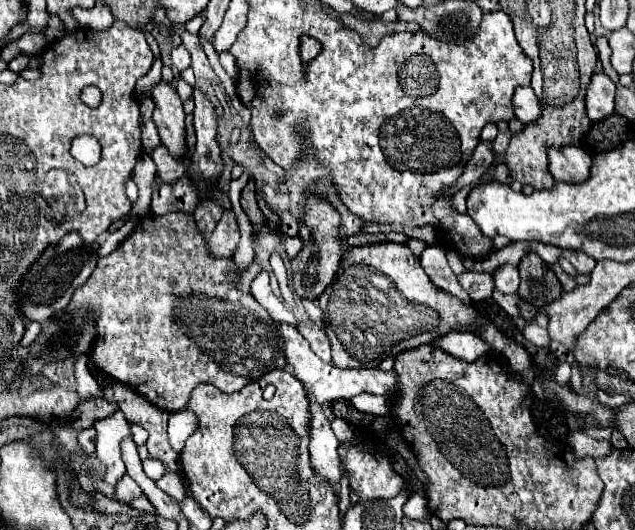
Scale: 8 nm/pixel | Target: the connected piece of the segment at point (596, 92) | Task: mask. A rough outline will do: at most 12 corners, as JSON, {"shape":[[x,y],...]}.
{"shape":[[595,72],[585,92],[589,120],[613,114],[617,84]]}

